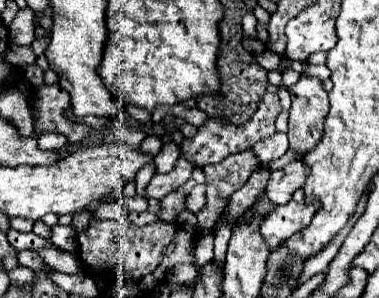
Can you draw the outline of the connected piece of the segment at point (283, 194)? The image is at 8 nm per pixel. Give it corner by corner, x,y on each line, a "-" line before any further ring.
293,161
289,165
285,165
283,169
279,171
273,171
269,181
267,181
267,187
265,187
265,193
267,193
267,199
273,203
273,205
287,205
291,201
291,195
295,189
301,189
303,183
305,183
305,177
307,177
307,169
301,165
303,161

